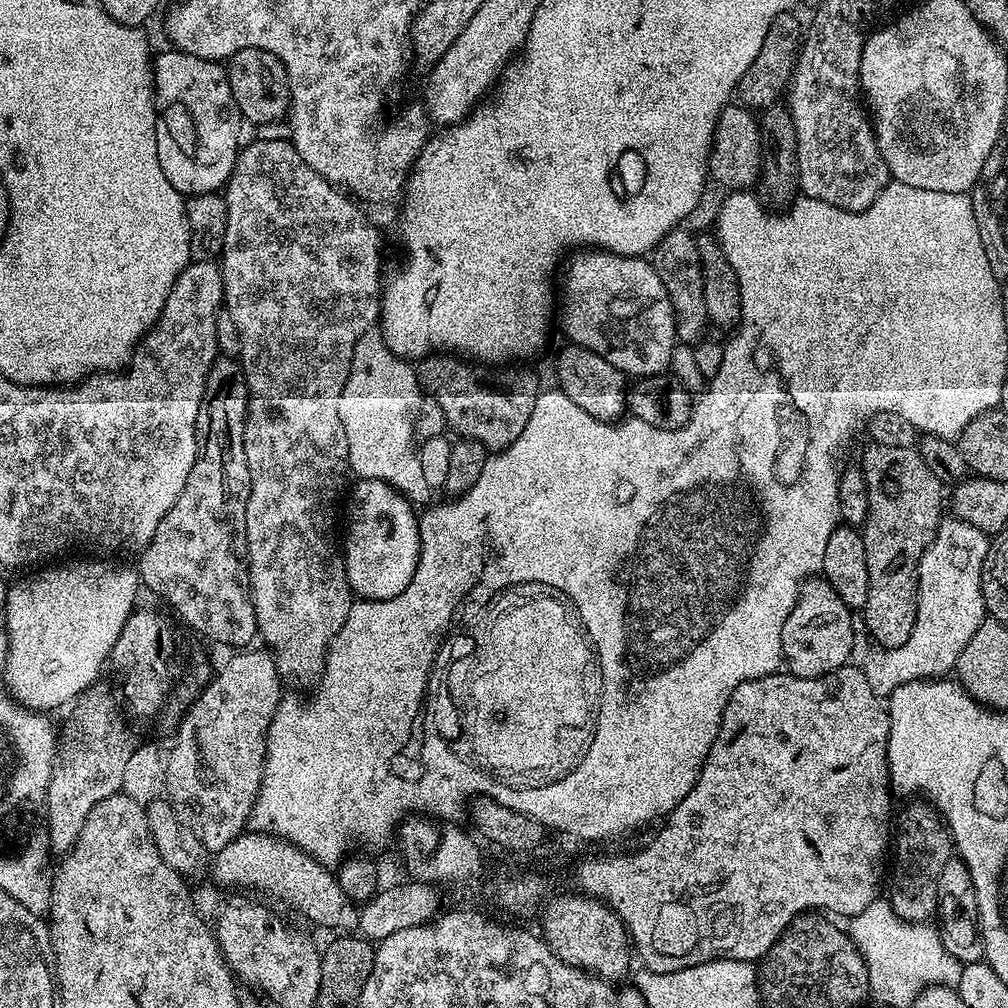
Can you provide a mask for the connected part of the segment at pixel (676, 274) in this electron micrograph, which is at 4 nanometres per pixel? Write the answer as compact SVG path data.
M687 227L672 228L658 242L650 256L650 263L655 268L658 278L662 278L662 286L666 286L666 294L672 303L672 313L676 323L676 338L681 344L693 346L705 339L704 332L710 328L706 312L705 295L703 293L703 266L699 258L696 236L687 232Z

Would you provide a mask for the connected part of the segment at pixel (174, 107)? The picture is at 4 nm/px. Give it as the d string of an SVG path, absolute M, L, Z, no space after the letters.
M179 50L167 51L162 53L161 56L159 53L152 65L152 82L156 90L156 141L158 142L158 162L162 162L162 174L166 174L166 178L170 178L170 186L174 186L174 190L178 190L181 196L185 198L206 194L207 192L220 192L228 183L230 174L234 170L236 153L242 147L242 139L240 140L242 117L238 110L238 102L234 102L234 94L230 94L230 82L225 65L215 60L198 58L194 54L186 54Z

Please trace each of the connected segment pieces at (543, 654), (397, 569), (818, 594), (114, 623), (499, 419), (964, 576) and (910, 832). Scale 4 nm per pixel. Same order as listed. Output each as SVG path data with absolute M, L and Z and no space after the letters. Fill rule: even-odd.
M542 585L540 588L516 588L516 592L508 592L496 608L492 608L492 616L488 616L488 624L480 628L480 652L476 652L476 664L472 664L472 676L468 676L468 684L456 684L452 692L456 692L456 700L460 700L460 737L454 740L452 749L460 764L468 764L472 772L480 772L480 776L488 776L488 784L500 784L500 788L512 788L512 792L540 792L540 788L556 788L556 784L564 784L572 772L580 772L580 764L588 760L588 752L592 752L592 744L596 744L596 732L600 732L600 711L604 705L604 672L600 669L600 661L596 659L584 623L567 596L554 590L554 586Z
M357 479L351 485L352 497L348 500L348 529L342 532L342 555L344 557L344 569L346 570L346 578L349 586L352 587L353 593L362 600L385 600L386 598L394 598L398 594L402 594L402 590L406 590L406 586L410 586L410 578L414 578L416 567L418 566L418 558L420 557L420 521L418 519L417 509L412 501L407 500L402 493L390 485L382 483L380 480L361 480Z
M809 578L800 587L794 610L782 626L783 663L787 671L802 678L819 678L845 667L852 656L853 609L838 598L834 586L823 578Z
M100 558L104 560L76 560L73 564L60 564L57 568L48 568L52 566L44 566L39 570L33 571L29 580L24 580L21 584L13 583L8 590L8 601L6 602L6 610L8 611L8 622L6 631L8 634L8 657L6 658L6 666L2 670L4 676L3 687L15 699L19 700L26 708L32 709L34 712L47 713L48 708L60 708L71 705L76 697L81 696L85 690L91 688L93 684L101 679L100 671L104 668L104 663L109 663L112 655L112 648L118 642L118 638L122 634L122 626L126 626L128 619L132 617L134 609L137 607L136 595L142 592L140 582L140 573L135 567L132 568L128 564L115 564L115 559Z
M456 354L421 356L414 364L420 391L442 408L444 423L460 438L477 440L489 453L503 452L526 430L542 385L528 366L485 366Z
M955 518L941 519L935 538L929 542L928 548L920 559L920 586L916 594L916 621L914 622L914 630L910 630L910 638L906 638L906 642L902 642L902 646L897 648L877 647L875 649L876 652L869 654L868 661L863 661L862 667L866 678L870 682L870 690L874 690L876 696L887 698L892 695L894 690L898 690L898 686L902 686L906 682L944 678L955 669L958 662L958 654L962 654L962 650L966 650L966 642L970 642L970 638L974 638L974 630L978 630L978 626L982 626L982 622L986 619L986 609L984 607L984 599L982 598L982 590L980 589L980 567L984 564L989 543L990 540L986 533L974 526L970 526L970 522L962 522Z
M931 803L908 804L899 809L894 820L894 852L896 861L892 864L892 885L887 885L886 896L898 918L911 924L922 924L936 916L938 902L938 877L942 875L942 866L953 859L952 835L940 813Z

